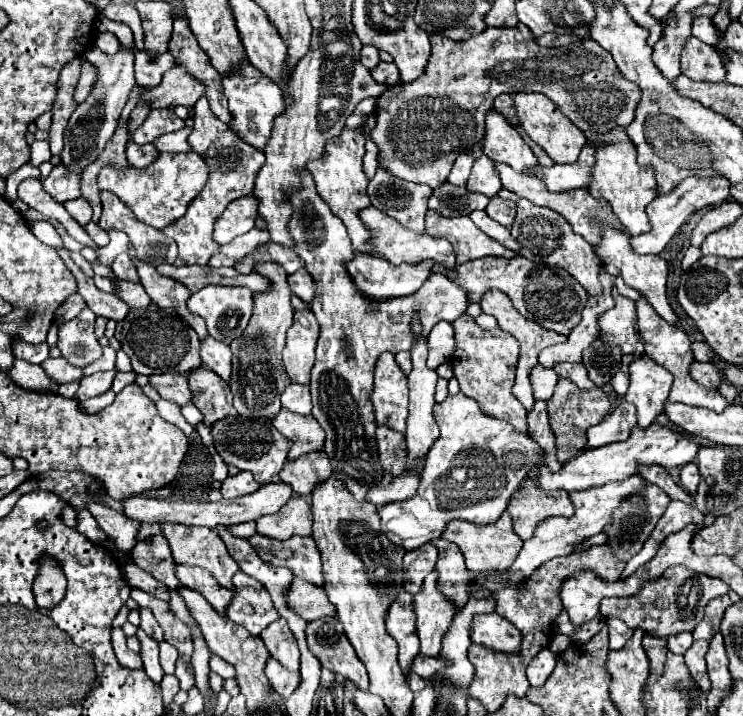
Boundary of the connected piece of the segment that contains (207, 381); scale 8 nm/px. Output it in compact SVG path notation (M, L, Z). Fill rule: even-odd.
M201 366L201 370L193 370L187 378L193 390L193 404L205 416L205 426L213 426L227 416L237 416L233 396L229 394L229 384L223 378L217 378L213 370Z

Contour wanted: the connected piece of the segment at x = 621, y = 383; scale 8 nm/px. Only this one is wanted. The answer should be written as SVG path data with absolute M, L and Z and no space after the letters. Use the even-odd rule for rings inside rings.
M621 366L621 370L615 374L615 378L611 380L611 386L613 386L613 390L619 394L619 396L623 396L625 394L625 390L627 390L627 384L629 384L629 376L627 376L627 366Z

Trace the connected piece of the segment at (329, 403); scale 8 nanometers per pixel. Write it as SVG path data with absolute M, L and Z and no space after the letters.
M303 168L297 174L301 178L301 188L289 190L287 194L293 208L287 230L295 242L293 252L305 260L305 268L313 276L315 298L311 302L311 310L321 326L317 360L311 374L313 416L327 432L323 450L331 460L333 476L343 482L353 498L365 500L365 490L377 484L383 476L381 470L377 472L373 404L369 402L369 394L373 390L373 362L377 362L381 352L397 354L401 350L411 350L415 342L411 318L415 314L419 314L419 322L427 334L439 320L457 320L465 314L471 302L469 294L441 272L433 272L421 290L409 296L373 300L361 294L345 268L345 264L355 256L355 250L343 222L333 216L329 206L317 194L311 172Z

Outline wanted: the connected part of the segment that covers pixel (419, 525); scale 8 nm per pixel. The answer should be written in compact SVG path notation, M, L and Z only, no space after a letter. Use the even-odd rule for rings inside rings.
M461 392L455 396L449 394L441 406L435 404L433 416L441 428L441 436L429 452L417 494L405 502L379 508L381 530L407 550L439 538L445 522L453 518L481 526L495 522L507 508L509 498L519 488L527 470L535 464L535 452L539 452L533 438L513 430L503 420L485 416L479 404ZM441 502L453 502L453 510L441 510Z

